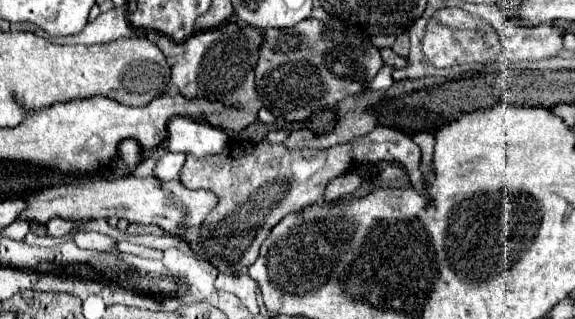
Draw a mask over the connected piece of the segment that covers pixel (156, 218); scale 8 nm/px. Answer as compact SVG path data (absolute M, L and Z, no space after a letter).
M154 176L148 178L118 178L118 180L96 180L84 184L68 184L58 188L48 188L32 194L28 210L20 214L30 222L46 224L48 220L60 216L70 220L96 220L96 218L126 218L128 222L156 224L166 232L178 234L178 222L184 220L188 226L200 226L206 214L216 206L216 198L204 190L188 190L180 182L162 182Z

